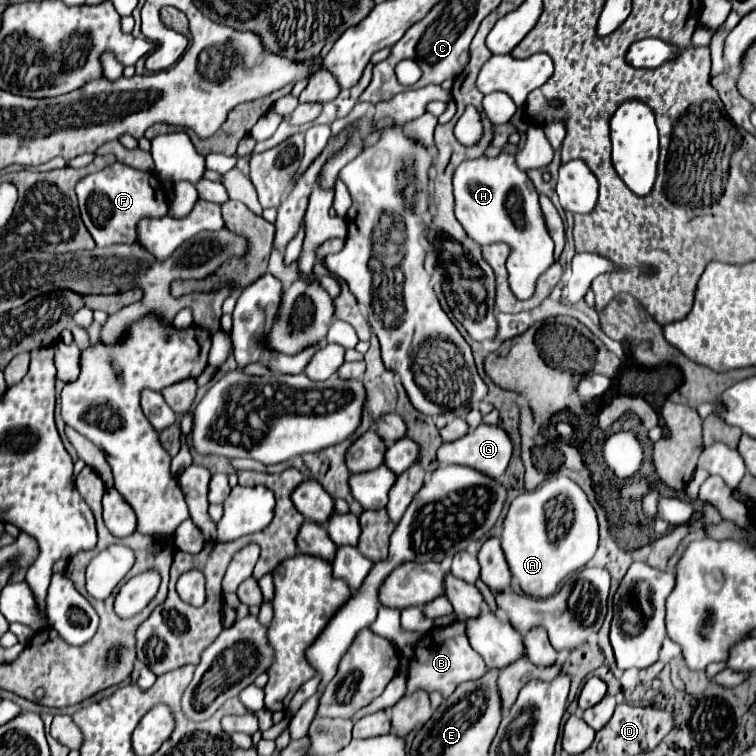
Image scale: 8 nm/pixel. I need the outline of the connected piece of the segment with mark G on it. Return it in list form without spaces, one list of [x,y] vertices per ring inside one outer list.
[[[481,424],[457,442],[441,444],[437,450],[437,462],[469,466],[485,472],[485,476],[493,476],[493,480],[499,480],[509,464],[511,450],[511,440],[505,430]]]

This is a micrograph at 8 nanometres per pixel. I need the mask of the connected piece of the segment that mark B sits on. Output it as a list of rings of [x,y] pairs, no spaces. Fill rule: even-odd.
[[[455,622],[453,626],[447,626],[443,630],[435,628],[427,638],[423,638],[419,642],[419,646],[415,648],[415,656],[411,662],[411,670],[409,670],[409,678],[407,678],[407,694],[413,694],[415,690],[439,690],[443,694],[443,698],[447,698],[457,684],[465,682],[465,680],[477,680],[485,674],[485,662],[483,658],[471,648],[467,636],[465,636],[465,624],[463,622]],[[441,634],[443,642],[437,642],[435,638]]]

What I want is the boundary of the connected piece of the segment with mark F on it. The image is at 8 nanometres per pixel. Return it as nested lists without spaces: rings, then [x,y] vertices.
[[[115,162],[97,174],[89,174],[77,182],[77,198],[81,208],[81,218],[91,232],[97,246],[109,244],[135,244],[137,242],[137,222],[145,216],[165,216],[169,204],[165,200],[165,190],[151,188],[149,172],[135,170],[127,164]]]

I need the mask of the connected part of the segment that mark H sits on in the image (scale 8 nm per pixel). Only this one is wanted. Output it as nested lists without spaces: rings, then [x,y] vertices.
[[[501,152],[495,158],[481,156],[461,162],[453,174],[453,190],[455,216],[469,238],[473,238],[481,246],[505,242],[513,248],[511,256],[507,258],[509,286],[519,300],[527,300],[535,290],[537,278],[551,264],[555,264],[553,240],[545,228],[539,210],[539,194],[529,176],[519,170],[515,156]]]

